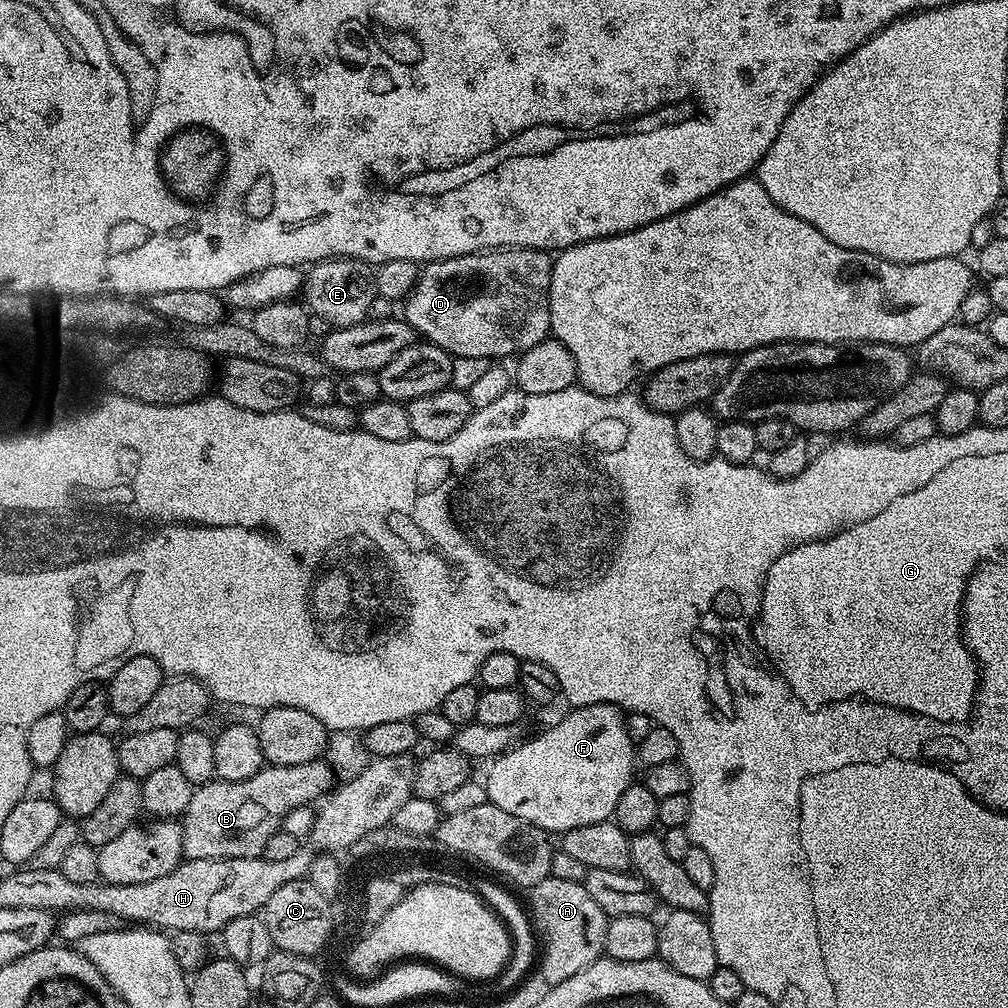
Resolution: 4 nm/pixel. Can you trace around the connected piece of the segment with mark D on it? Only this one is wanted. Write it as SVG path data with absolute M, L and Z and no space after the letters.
M506 248L503 250L489 250L487 252L473 252L471 256L455 256L449 260L434 260L425 263L420 270L420 276L412 287L412 292L402 304L402 316L411 326L417 337L427 343L438 346L451 357L478 358L487 362L500 362L503 356L519 357L520 353L538 346L538 342L549 339L552 331L550 310L548 309L548 295L550 294L550 278L552 277L553 257L547 251L538 248Z

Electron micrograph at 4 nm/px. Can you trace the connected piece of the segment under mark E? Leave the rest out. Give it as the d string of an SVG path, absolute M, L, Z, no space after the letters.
M337 258L321 260L307 269L302 289L302 300L309 313L327 320L332 328L362 324L369 319L371 300L376 297L374 272L362 260Z

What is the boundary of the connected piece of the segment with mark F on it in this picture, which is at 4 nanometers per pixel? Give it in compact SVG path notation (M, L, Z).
M595 704L568 710L557 724L550 725L533 740L525 739L487 765L488 781L482 785L487 803L549 834L563 834L578 826L594 826L603 820L612 820L618 798L622 798L634 783L632 764L637 763L632 739L630 734L626 734L624 717L625 713L615 704Z

